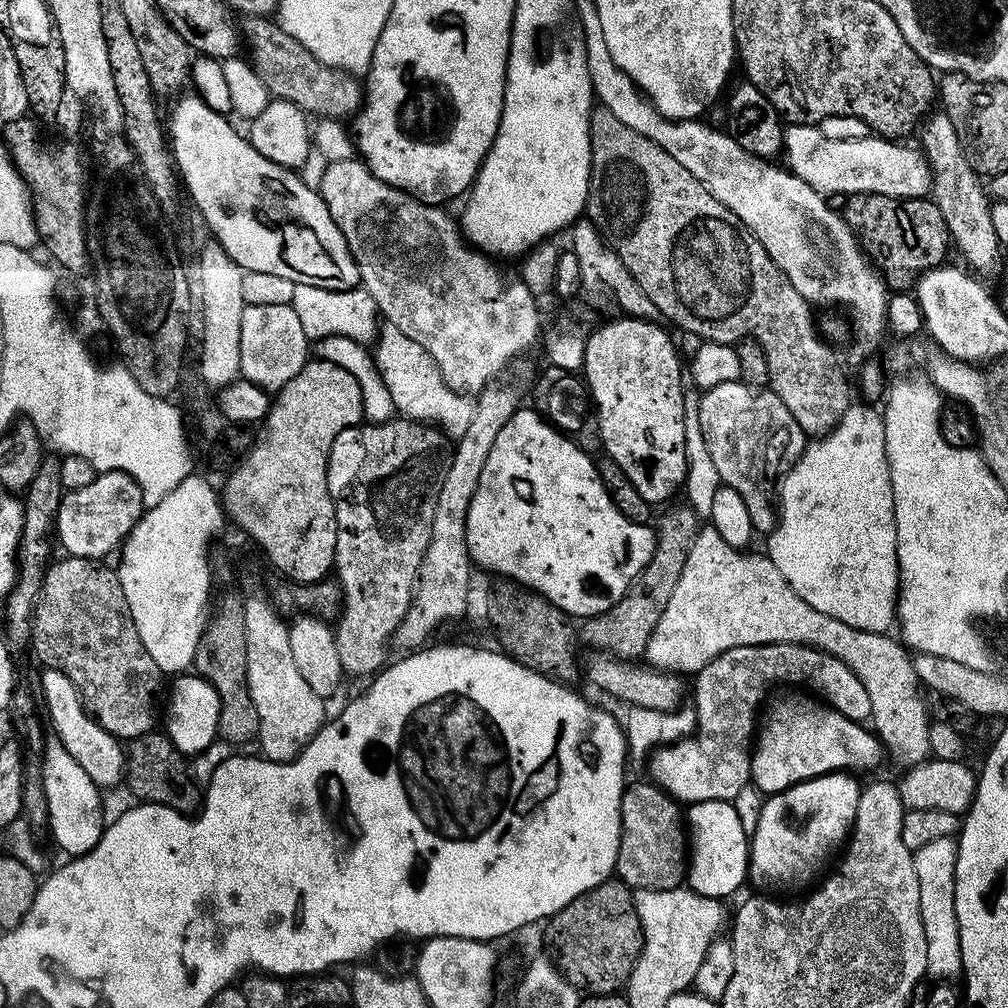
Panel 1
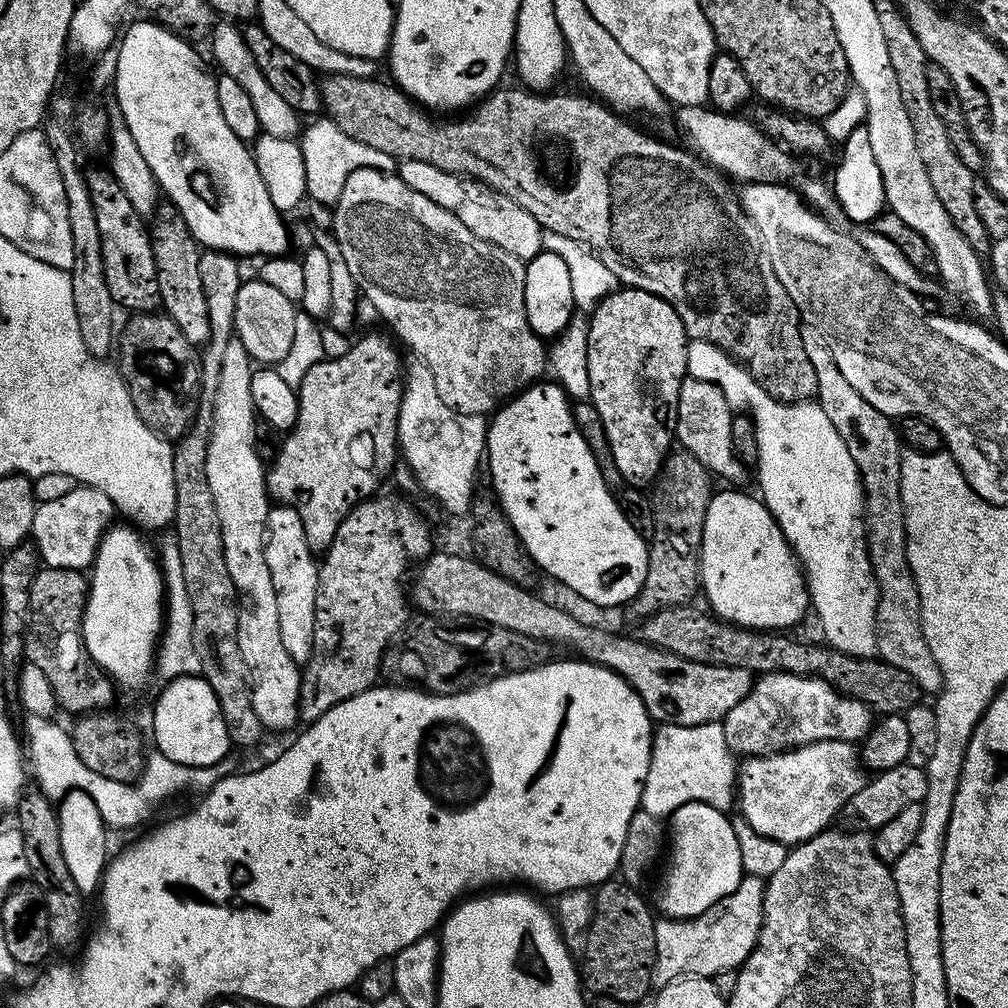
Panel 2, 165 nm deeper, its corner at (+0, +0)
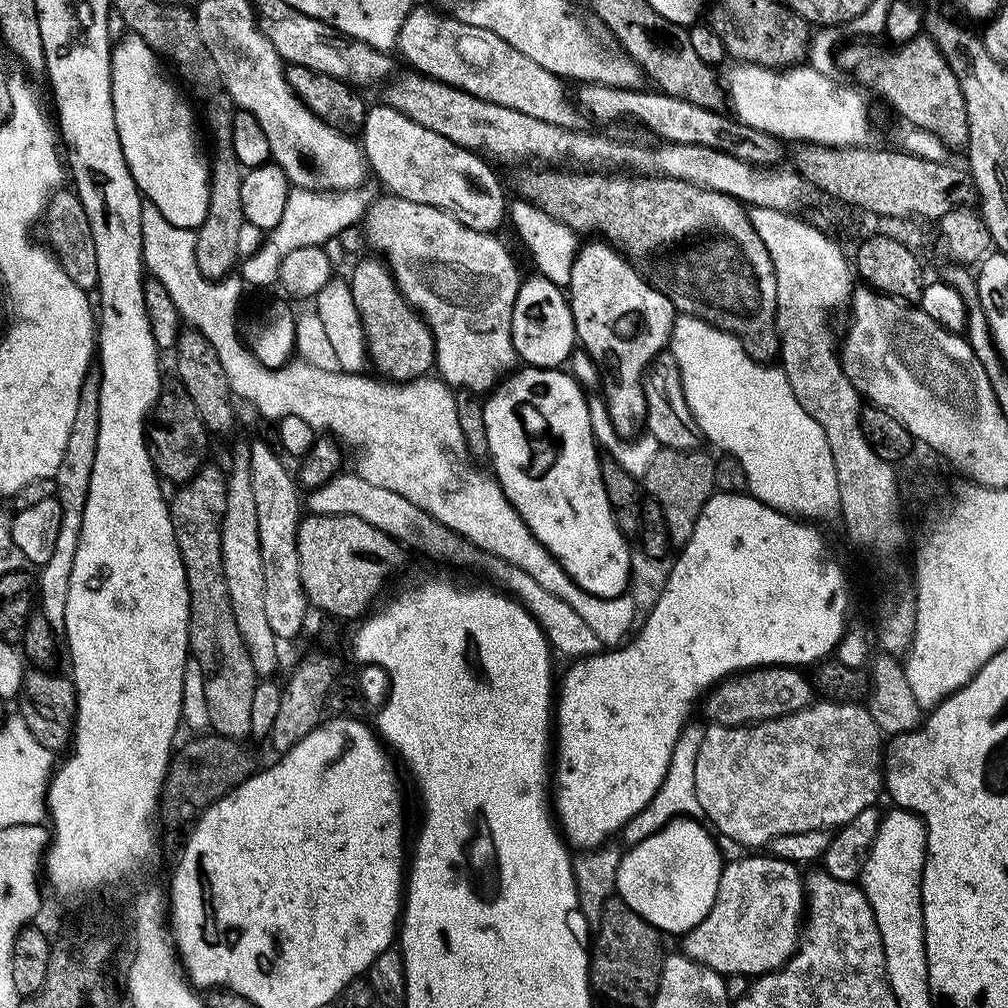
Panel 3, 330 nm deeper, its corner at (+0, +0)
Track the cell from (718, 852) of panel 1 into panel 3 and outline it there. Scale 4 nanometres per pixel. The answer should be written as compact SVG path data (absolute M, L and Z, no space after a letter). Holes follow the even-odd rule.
M677 818L621 855L615 895L662 934L683 934L710 914L720 889L725 857L720 857L717 837L707 823Z

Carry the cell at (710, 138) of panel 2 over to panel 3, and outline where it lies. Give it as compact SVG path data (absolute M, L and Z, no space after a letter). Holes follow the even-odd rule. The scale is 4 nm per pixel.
M413 7L412 13L402 22L398 52L404 55L409 69L474 94L474 98L482 98L498 106L510 106L510 110L542 118L551 124L574 128L581 123L581 113L574 104L572 109L563 79L543 69L533 59L526 58L493 31L466 25L452 15L435 10Z

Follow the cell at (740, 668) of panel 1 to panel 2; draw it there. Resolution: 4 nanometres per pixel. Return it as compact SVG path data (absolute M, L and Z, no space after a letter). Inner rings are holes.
M765 672L753 679L746 698L724 716L722 723L728 751L747 758L772 756L819 740L863 741L874 727L874 713L861 700L843 695L817 676Z

